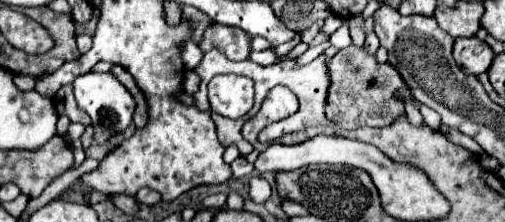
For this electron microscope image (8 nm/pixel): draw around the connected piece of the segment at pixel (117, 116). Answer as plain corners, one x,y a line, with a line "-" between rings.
89,71
85,75
79,75
73,81
73,95
79,103
79,107
89,113
95,129
95,139
105,143
113,133
123,131
129,127
133,121
133,111
135,111
135,101
129,95
129,91
111,75
111,73
95,73

